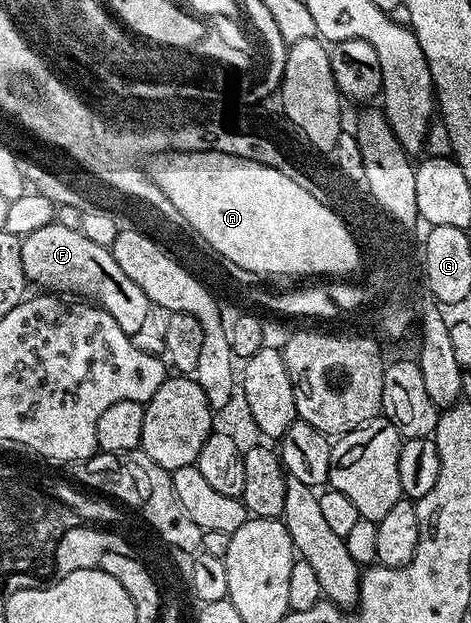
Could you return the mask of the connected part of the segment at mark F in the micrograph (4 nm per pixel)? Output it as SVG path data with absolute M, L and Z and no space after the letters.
M55 222L23 237L20 257L24 277L29 283L44 286L47 291L77 296L107 310L127 336L137 337L143 328L152 303L142 288L131 281L115 261L109 247L96 244L81 230L67 228Z

